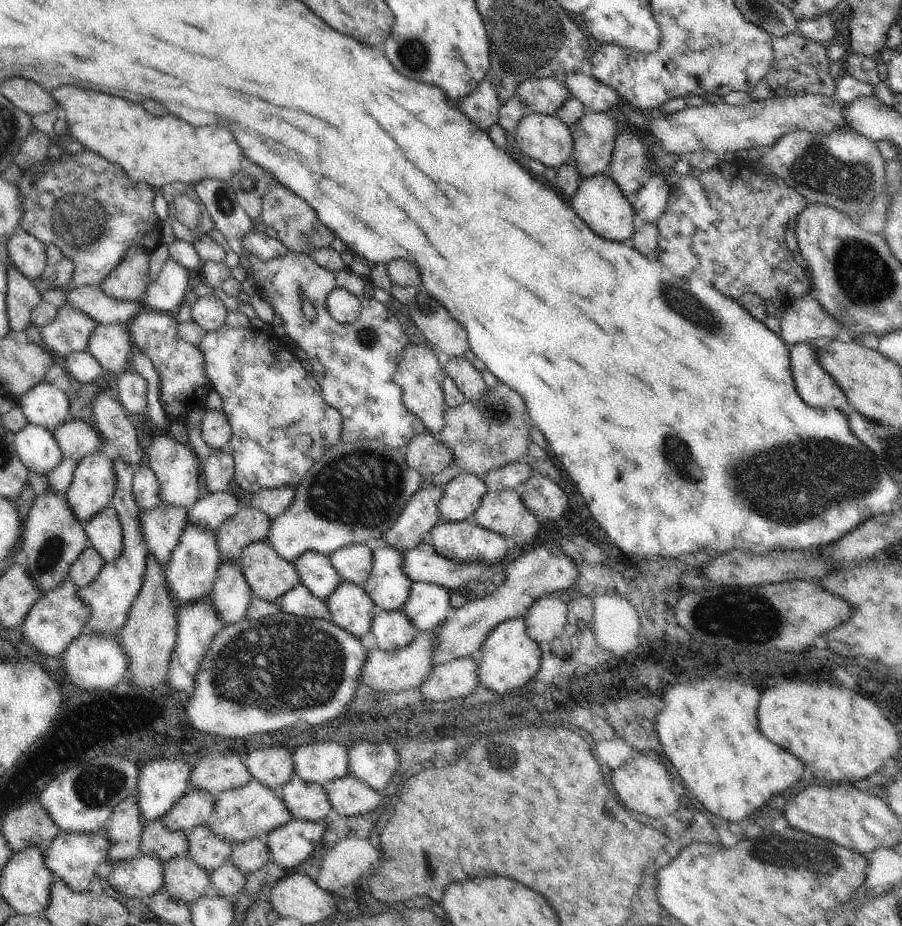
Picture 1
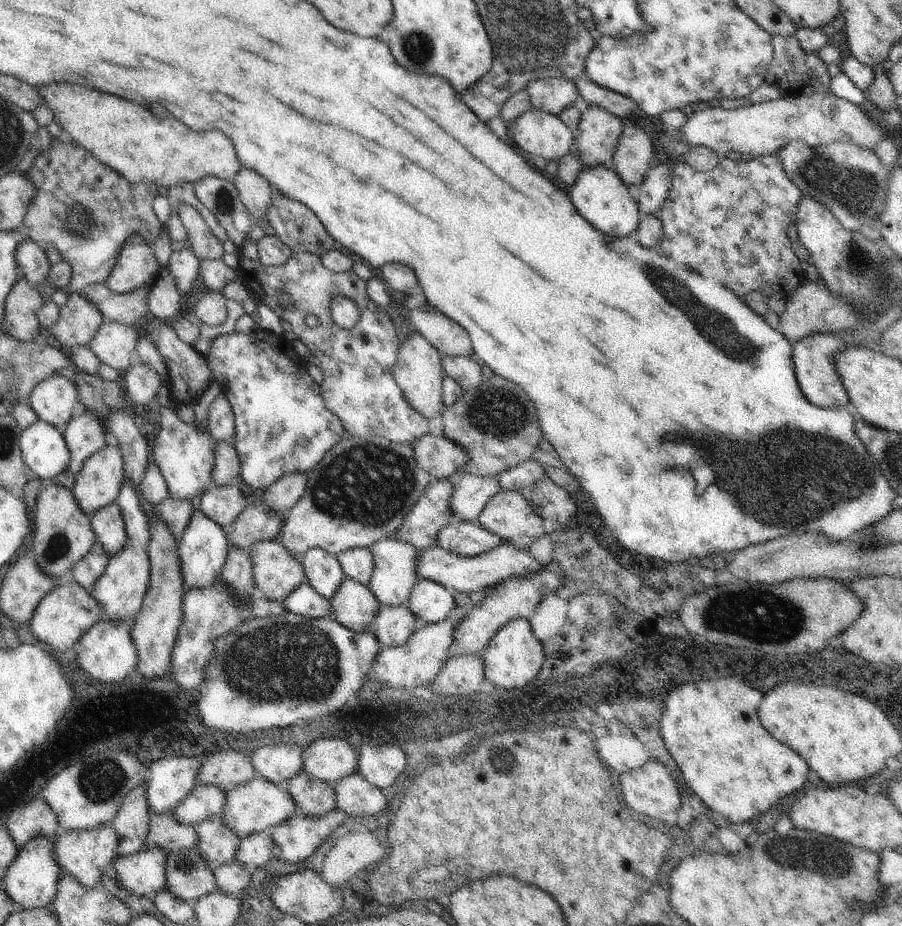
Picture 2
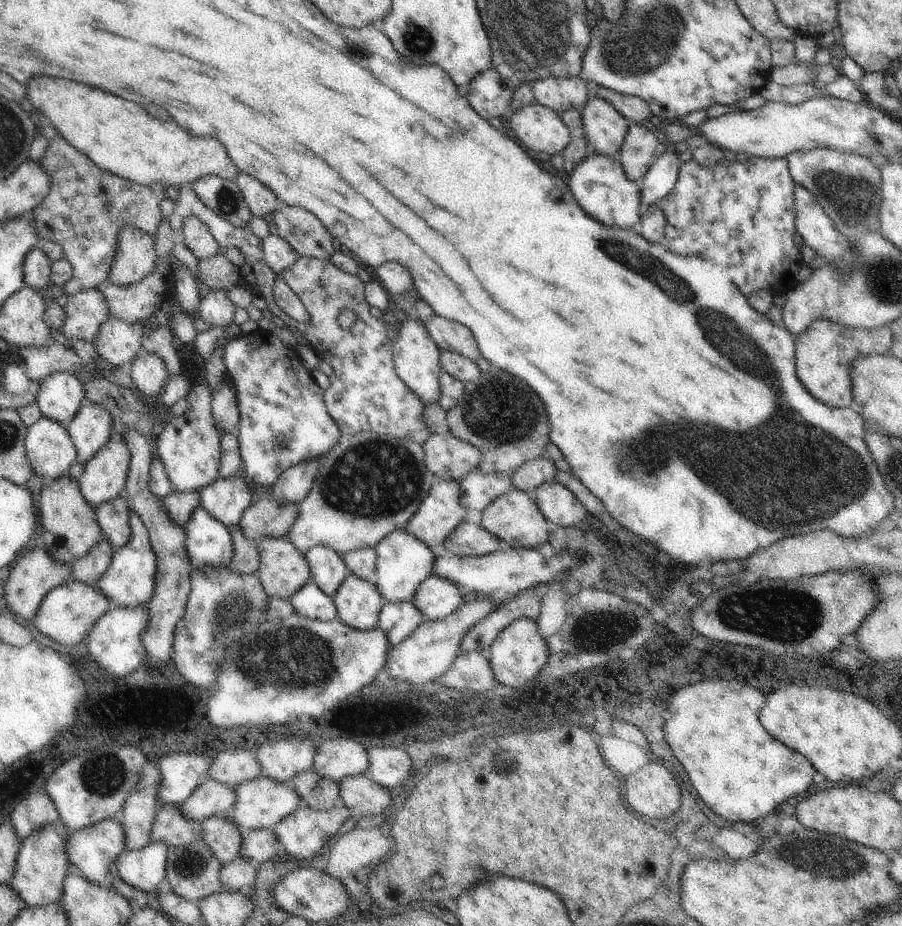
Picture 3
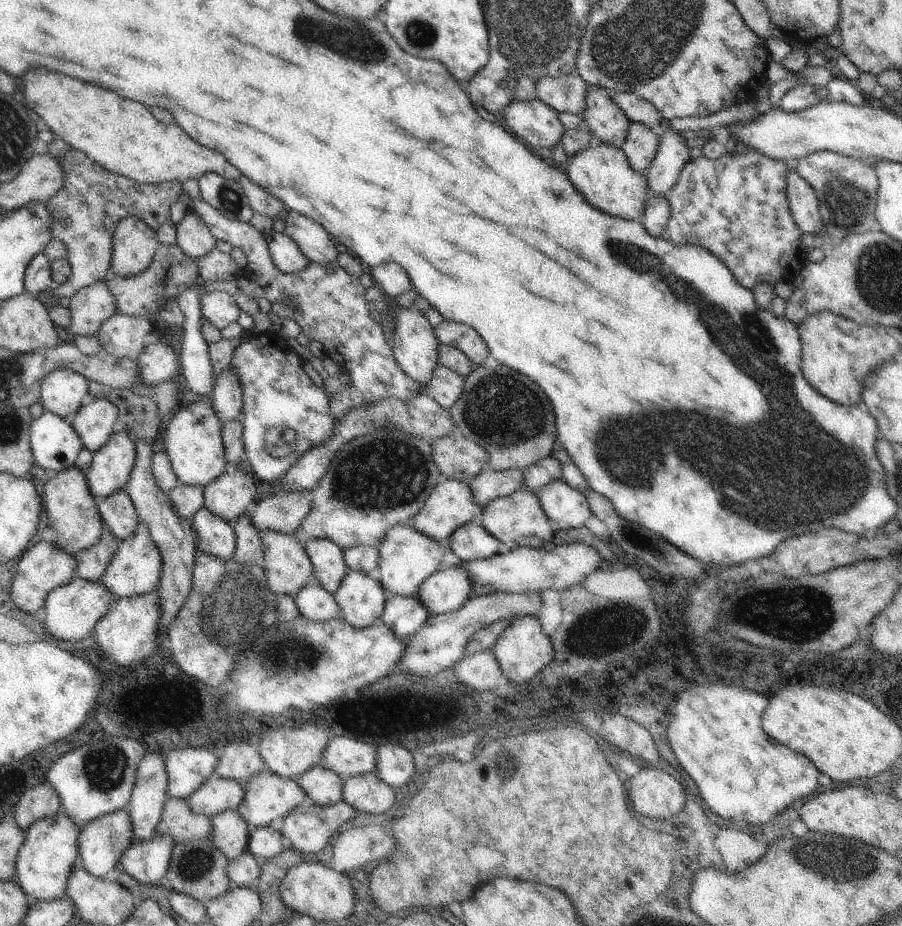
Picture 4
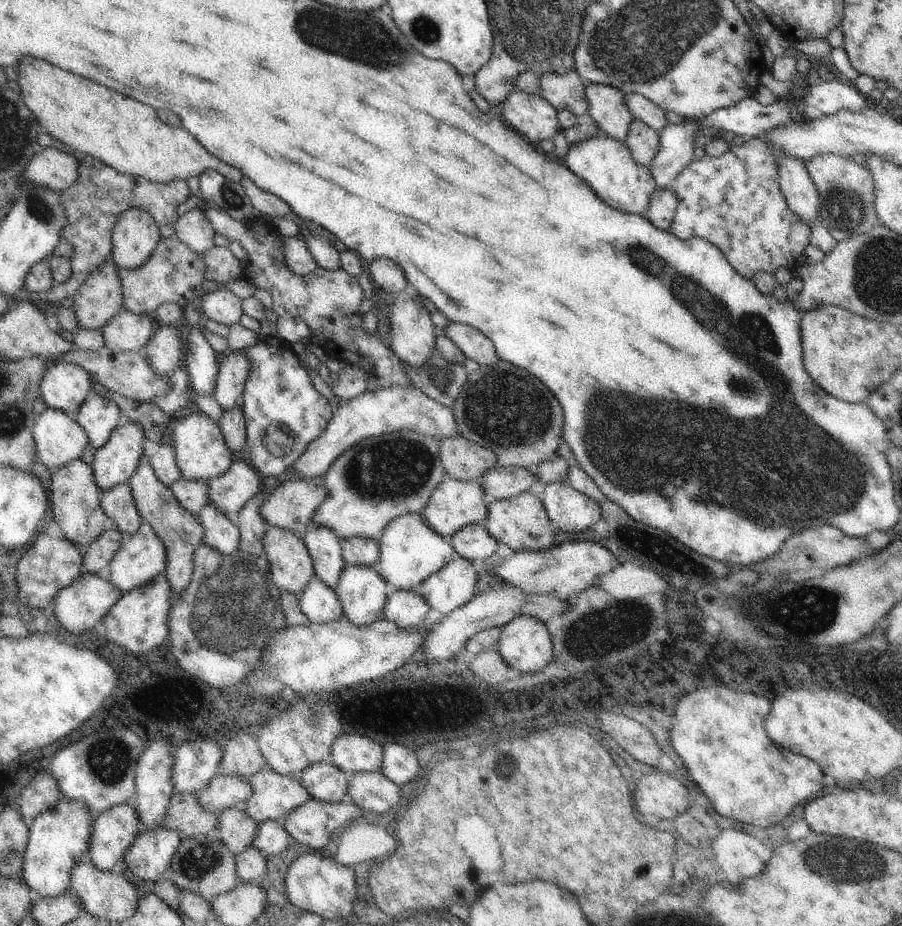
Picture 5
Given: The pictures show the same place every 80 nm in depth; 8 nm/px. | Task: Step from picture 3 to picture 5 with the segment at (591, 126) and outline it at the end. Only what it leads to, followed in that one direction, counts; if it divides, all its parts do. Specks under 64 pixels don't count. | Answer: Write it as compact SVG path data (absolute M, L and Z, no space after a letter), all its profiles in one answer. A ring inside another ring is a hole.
M589 83L585 88L588 112L608 136L622 143L627 139L635 116L626 104L624 91L602 83Z

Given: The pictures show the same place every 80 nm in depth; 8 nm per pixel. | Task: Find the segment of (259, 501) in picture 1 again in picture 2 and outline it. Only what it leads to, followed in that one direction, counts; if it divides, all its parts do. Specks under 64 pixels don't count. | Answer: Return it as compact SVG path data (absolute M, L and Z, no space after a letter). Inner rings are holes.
M306 471L284 475L265 490L262 496L263 505L276 512L290 512L304 494L306 483Z

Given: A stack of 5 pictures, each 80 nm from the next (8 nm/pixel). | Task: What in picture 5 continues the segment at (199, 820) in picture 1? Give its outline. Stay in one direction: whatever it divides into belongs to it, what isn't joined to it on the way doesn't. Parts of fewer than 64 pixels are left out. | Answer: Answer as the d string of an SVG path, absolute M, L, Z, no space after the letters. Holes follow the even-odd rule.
M220 773L214 776L210 784L197 795L198 804L216 815L220 815L224 810L233 807L242 807L250 798L252 798L252 786L248 780Z

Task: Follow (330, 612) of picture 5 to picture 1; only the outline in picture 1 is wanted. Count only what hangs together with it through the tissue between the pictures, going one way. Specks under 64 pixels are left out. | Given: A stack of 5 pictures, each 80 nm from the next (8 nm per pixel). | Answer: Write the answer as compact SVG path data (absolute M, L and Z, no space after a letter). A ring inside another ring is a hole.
M302 583L281 596L278 604L285 613L307 619L324 619L329 616L329 608L325 601L314 596L310 589Z

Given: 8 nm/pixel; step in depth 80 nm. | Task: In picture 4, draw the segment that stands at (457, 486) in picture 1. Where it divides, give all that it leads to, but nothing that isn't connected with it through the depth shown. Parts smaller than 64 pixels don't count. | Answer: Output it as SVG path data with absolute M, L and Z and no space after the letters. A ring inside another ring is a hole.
M487 467L474 476L469 484L476 506L482 508L498 498L510 496L516 490L525 488L522 471L518 469L494 471Z

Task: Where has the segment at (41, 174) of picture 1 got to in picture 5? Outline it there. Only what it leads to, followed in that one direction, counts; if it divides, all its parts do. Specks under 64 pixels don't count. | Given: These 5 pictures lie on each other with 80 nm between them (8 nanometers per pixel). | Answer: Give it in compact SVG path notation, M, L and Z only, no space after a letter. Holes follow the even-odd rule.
M86 156L79 164L78 180L65 191L61 191L61 201L67 214L67 226L61 235L74 247L71 258L70 278L50 290L31 293L22 288L20 296L31 302L42 300L48 304L60 305L68 296L74 296L88 273L99 264L111 258L111 236L119 214L128 207L140 207L147 210L157 225L175 224L179 219L178 206L182 206L190 194L190 188L184 179L172 182L155 183L141 176L127 175L104 164L101 160Z

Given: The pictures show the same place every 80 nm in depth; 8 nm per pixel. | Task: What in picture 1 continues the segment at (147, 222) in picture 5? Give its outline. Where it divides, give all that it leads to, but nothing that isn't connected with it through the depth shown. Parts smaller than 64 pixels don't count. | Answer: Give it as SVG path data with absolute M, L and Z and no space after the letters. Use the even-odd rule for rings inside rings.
M132 245L130 252L116 265L116 268L101 282L100 288L119 301L143 299L149 287L149 252L140 245Z

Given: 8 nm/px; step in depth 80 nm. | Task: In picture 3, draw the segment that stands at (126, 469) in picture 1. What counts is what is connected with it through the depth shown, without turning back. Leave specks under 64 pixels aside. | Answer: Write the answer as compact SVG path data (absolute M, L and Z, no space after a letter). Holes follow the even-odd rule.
M131 508L131 537L121 548L115 551L111 563L96 587L109 598L111 608L135 607L147 603L155 589L157 558L152 550L149 532L137 512Z

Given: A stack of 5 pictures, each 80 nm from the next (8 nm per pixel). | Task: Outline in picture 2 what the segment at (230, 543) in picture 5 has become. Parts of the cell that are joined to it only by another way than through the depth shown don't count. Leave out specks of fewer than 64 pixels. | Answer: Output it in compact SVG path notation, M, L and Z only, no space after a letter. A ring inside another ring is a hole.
M198 501L195 502L193 507L193 515L179 540L179 557L185 592L196 587L202 588L211 585L221 574L221 568L225 565L230 548L227 530L217 522L210 520L200 510L201 506Z

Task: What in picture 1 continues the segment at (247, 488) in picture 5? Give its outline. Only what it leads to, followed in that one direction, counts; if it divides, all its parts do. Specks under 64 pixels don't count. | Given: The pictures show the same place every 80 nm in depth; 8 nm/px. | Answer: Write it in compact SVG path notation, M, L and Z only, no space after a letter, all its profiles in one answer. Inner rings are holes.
M232 491L206 492L189 508L189 524L204 525L215 533L228 520L232 518L240 508L238 500Z

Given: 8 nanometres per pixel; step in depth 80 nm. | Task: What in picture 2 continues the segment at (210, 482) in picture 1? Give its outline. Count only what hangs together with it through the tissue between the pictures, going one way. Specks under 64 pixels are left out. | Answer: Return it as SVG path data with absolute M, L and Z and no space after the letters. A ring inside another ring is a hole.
M233 440L216 444L211 486L232 483L240 472L240 459Z

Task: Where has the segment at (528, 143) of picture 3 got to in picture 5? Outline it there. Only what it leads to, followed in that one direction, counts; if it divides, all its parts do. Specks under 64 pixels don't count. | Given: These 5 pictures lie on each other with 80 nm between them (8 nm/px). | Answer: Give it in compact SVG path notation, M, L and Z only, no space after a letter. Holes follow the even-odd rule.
M514 90L506 97L502 110L504 120L534 144L553 140L552 137L562 129L558 111L539 94Z

